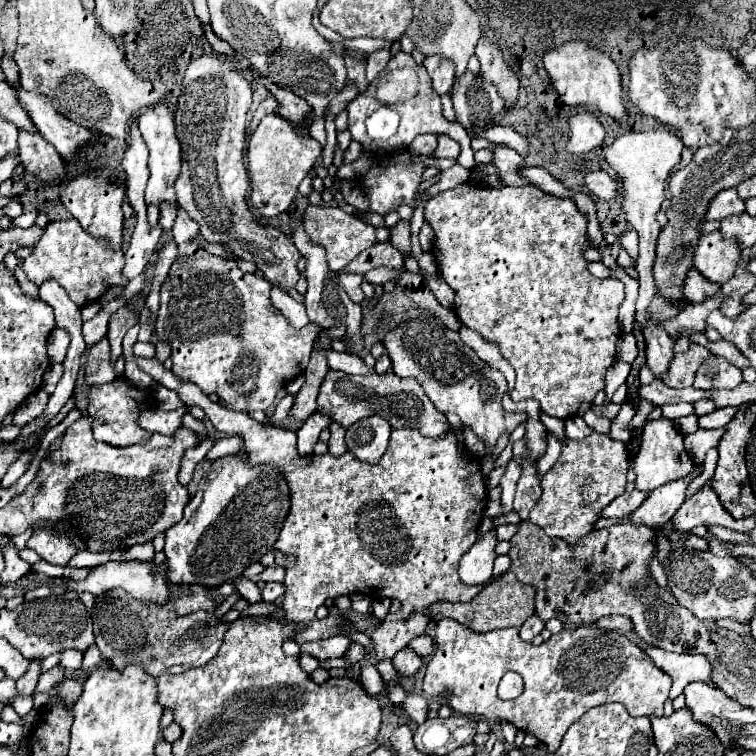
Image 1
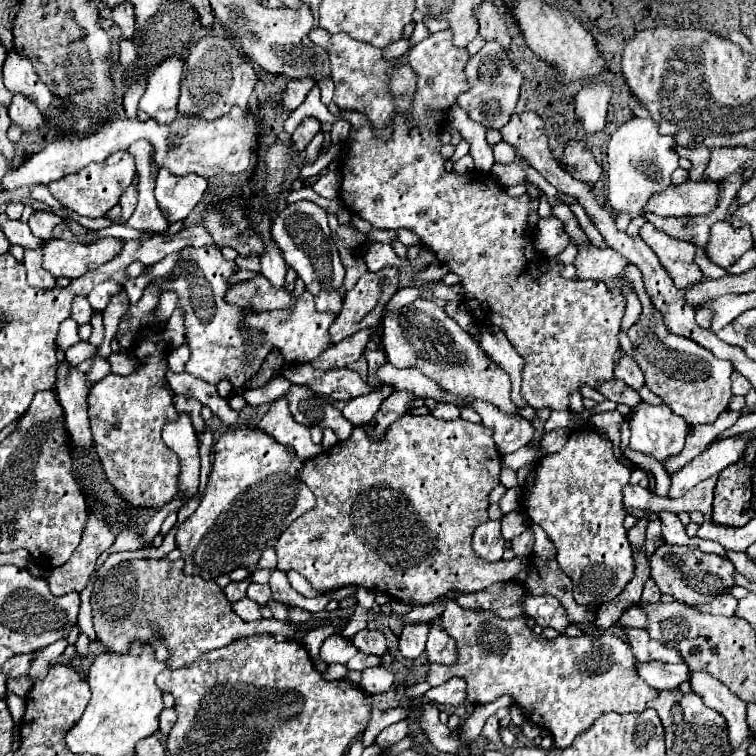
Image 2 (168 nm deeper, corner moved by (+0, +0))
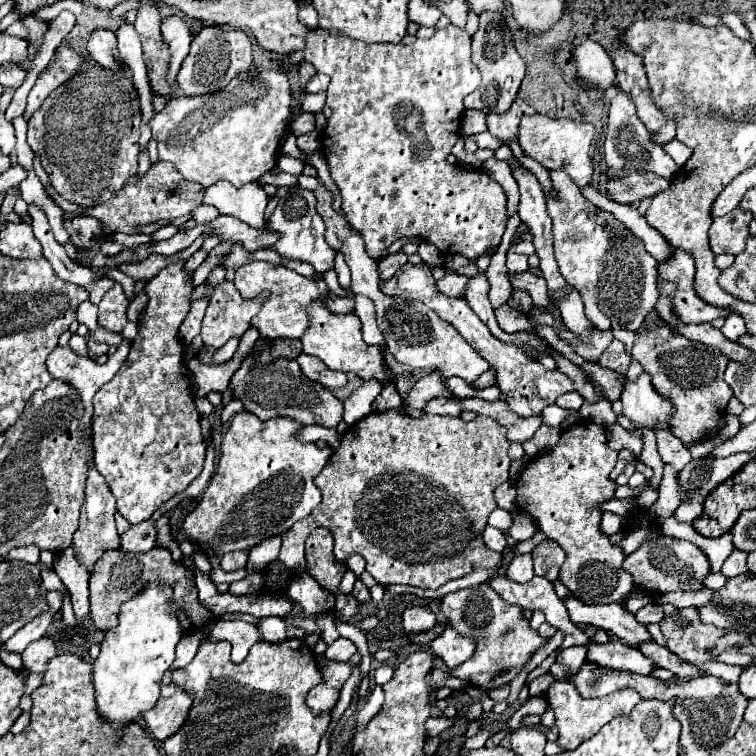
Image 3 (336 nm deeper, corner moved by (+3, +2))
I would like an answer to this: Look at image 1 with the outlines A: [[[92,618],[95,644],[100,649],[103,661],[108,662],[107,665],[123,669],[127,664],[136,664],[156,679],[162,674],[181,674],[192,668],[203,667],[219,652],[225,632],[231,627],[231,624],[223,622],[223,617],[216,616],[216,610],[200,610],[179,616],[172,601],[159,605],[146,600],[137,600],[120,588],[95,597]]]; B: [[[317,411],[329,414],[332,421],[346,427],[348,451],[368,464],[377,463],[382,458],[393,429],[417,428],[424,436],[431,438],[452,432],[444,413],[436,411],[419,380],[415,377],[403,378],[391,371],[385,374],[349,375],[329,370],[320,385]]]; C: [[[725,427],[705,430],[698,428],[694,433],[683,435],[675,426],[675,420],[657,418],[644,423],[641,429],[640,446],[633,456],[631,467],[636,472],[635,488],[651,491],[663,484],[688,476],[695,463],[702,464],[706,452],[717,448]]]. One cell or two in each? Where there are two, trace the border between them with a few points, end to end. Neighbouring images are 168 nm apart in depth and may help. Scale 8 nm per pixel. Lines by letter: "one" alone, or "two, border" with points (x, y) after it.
A: one
B: two, border (346, 428), (364, 417), (378, 413), (388, 422), (392, 429)
C: two, border (684, 435), (683, 445), (695, 462)

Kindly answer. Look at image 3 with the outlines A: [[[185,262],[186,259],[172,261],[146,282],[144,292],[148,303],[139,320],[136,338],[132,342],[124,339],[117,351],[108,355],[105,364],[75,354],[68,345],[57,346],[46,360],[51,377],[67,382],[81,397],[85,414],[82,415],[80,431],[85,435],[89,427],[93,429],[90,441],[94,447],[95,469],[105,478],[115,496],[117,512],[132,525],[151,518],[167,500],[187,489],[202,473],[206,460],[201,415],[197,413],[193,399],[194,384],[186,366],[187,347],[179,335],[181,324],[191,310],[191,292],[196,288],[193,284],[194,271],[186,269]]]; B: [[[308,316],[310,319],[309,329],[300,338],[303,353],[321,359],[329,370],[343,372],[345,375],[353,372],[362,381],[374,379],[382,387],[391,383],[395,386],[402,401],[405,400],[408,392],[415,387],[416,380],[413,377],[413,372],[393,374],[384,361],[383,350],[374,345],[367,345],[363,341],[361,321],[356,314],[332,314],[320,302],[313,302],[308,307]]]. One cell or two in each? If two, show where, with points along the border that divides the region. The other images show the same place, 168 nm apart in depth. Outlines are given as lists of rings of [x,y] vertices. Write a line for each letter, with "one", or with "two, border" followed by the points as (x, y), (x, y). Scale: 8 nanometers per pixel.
A: two, border (130, 342), (126, 359), (120, 368), (94, 394), (91, 400), (93, 408), (91, 426)
B: one

